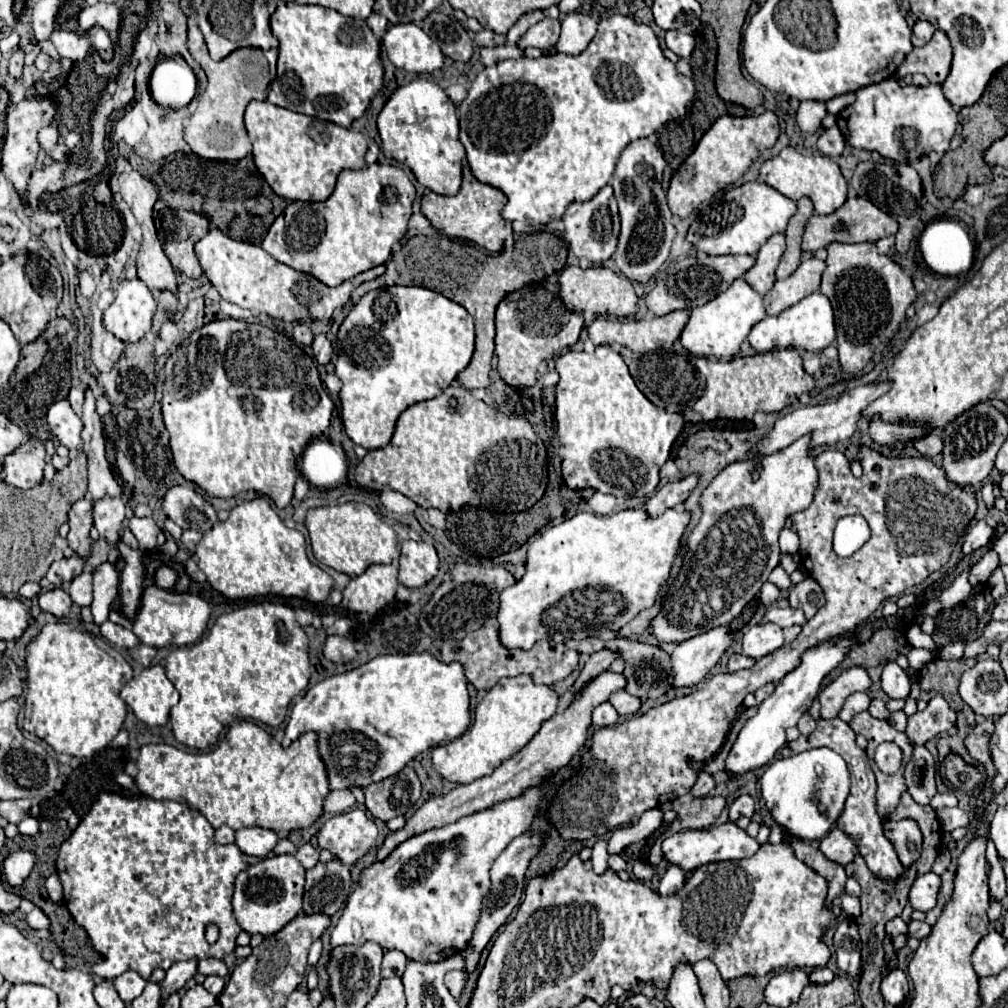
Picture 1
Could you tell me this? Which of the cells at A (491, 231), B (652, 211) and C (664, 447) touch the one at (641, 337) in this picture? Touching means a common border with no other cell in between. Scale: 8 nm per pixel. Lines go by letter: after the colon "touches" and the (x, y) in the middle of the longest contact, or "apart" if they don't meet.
A: apart
B: apart
C: touches (603, 344)

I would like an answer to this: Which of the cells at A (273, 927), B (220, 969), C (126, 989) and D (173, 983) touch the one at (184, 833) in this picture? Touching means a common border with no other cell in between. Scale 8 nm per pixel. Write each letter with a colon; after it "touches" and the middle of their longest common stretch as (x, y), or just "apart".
A: touches (232, 900)
B: touches (210, 957)
C: touches (131, 970)
D: touches (181, 961)

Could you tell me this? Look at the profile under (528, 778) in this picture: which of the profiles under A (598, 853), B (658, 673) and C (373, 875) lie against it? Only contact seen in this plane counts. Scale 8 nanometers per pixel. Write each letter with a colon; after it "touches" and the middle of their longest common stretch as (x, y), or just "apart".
A: apart
B: touches (626, 680)
C: touches (467, 815)

